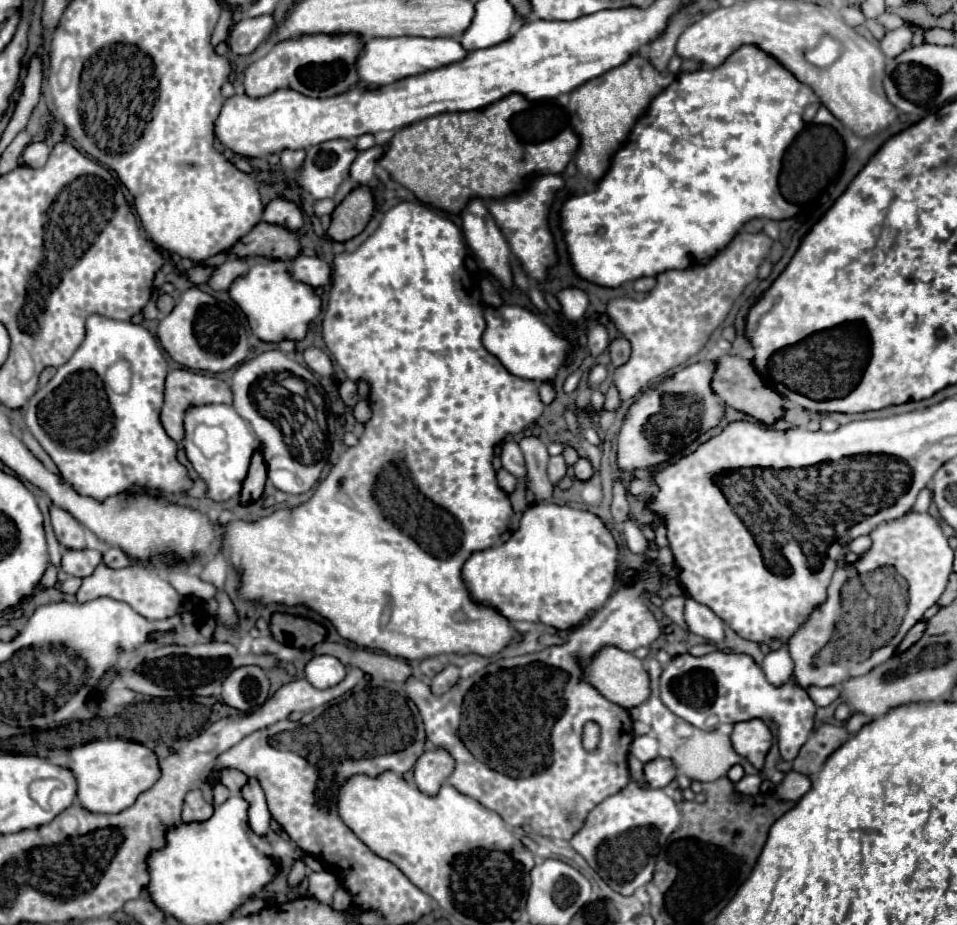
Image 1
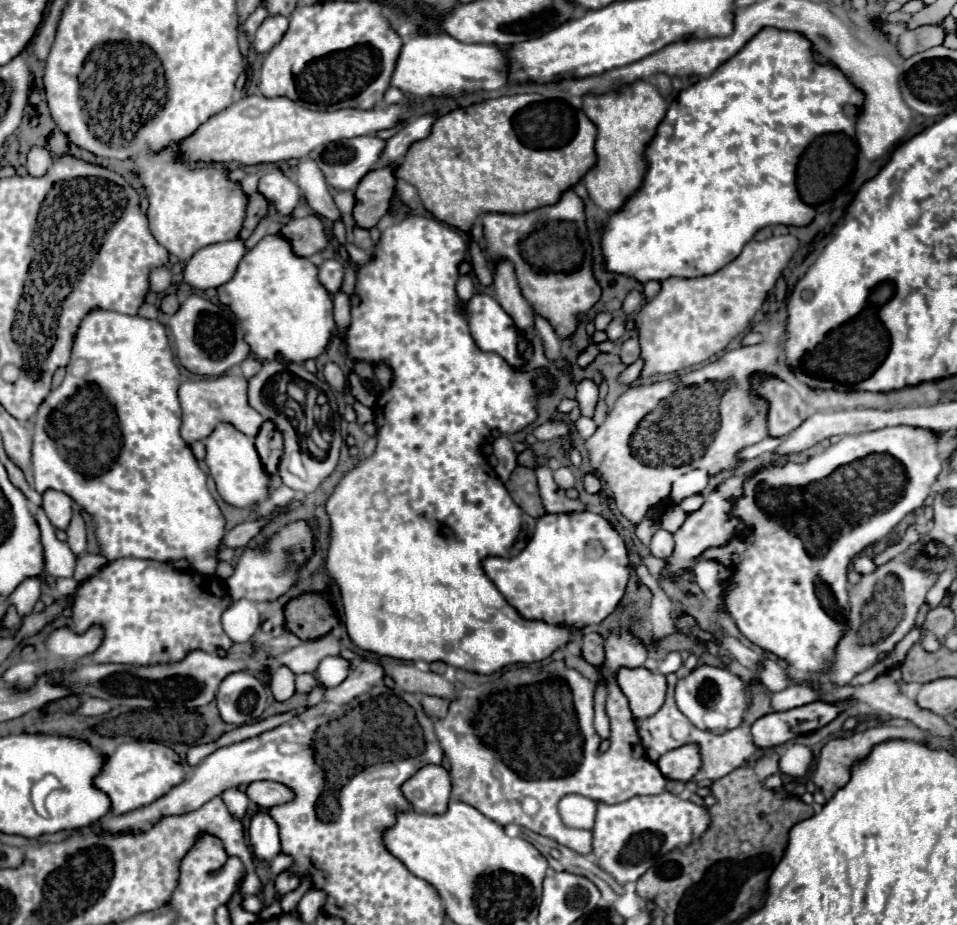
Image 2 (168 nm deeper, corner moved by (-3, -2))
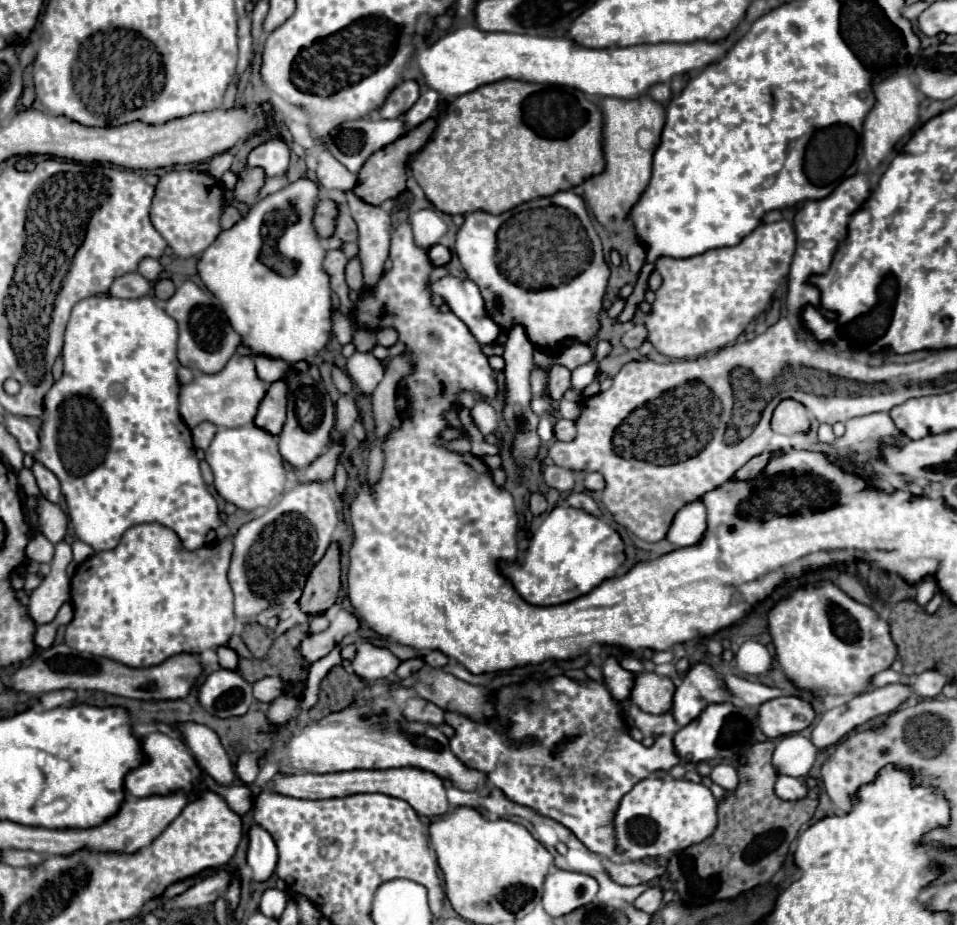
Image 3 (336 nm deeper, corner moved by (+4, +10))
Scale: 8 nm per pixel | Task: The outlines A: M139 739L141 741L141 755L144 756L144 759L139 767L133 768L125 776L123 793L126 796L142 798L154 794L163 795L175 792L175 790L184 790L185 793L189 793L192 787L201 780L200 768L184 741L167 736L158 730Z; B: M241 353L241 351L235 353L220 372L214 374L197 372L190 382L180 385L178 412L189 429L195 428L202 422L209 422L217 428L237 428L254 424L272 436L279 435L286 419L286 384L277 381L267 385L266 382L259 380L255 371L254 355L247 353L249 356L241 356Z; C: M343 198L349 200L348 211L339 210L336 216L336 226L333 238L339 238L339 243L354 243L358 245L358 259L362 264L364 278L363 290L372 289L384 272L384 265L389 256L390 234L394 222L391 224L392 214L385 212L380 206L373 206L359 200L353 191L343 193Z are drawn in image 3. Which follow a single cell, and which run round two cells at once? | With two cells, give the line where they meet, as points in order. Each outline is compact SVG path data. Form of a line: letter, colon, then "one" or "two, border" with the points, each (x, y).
A: one
B: two, border (268, 385), (256, 409), (253, 423)
C: two, border (348, 211), (356, 223), (357, 241)

